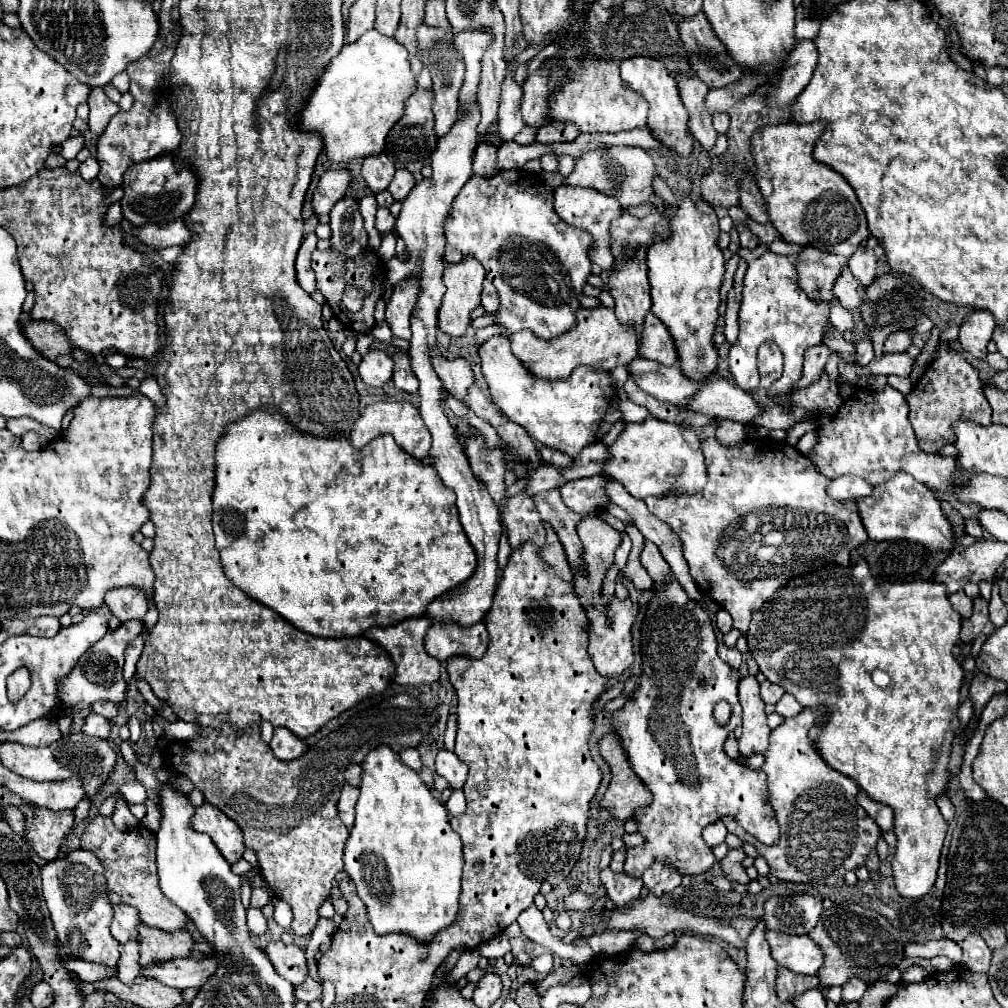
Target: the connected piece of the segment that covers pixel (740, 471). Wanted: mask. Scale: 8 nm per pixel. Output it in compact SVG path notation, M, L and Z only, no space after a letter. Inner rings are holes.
M711 435L701 439L701 449L709 478L701 492L695 495L665 495L663 499L651 497L645 499L645 503L647 509L661 521L669 523L683 541L683 553L699 589L717 601L717 605L721 605L733 617L733 627L745 635L751 621L751 611L763 607L763 603L771 599L771 595L789 579L805 571L819 569L829 561L849 565L849 553L869 537L861 525L855 501L833 501L827 495L827 485L831 479L821 475L803 453L785 441L753 437L727 447L721 445L715 435ZM775 531L781 533L781 545L775 545ZM765 545L771 547L769 561L757 557L757 551Z

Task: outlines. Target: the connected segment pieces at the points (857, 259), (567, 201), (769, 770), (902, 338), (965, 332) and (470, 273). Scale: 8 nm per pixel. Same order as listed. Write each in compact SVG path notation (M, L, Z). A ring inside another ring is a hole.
M865 247L865 249L857 249L851 257L849 257L849 269L851 273L867 287L873 283L875 279L875 269L877 269L877 259L873 255L873 249Z
M559 185L553 191L555 197L555 213L569 225L579 227L583 231L589 231L593 237L593 245L589 247L589 257L593 263L597 263L603 271L609 271L613 265L613 255L611 255L611 239L609 239L609 227L611 221L617 219L621 215L621 207L619 203L615 203L615 199L601 195L595 189L587 189L587 187L571 187L571 185Z
M803 709L797 717L785 719L781 727L771 731L765 765L761 769L767 773L769 801L781 829L779 843L767 847L753 839L733 818L723 817L721 821L729 833L737 835L745 843L753 843L757 853L765 857L771 875L777 879L843 885L845 871L855 871L859 865L865 865L865 859L877 845L881 829L855 803L859 787L843 773L833 771L807 739L819 713L819 709Z
M899 331L889 335L883 347L883 353L905 352L909 347L911 347L911 335L907 331Z
M973 311L967 315L959 329L961 347L977 359L987 355L987 343L991 341L995 329L995 319L989 311Z
M469 255L461 263L455 263L455 265L449 263L445 267L445 271L443 271L443 285L447 287L447 291L443 295L443 305L439 309L439 327L445 333L449 333L451 337L461 337L465 333L467 325L471 323L471 317L469 315L479 305L483 279L485 279L483 265L479 265L479 261L473 255Z

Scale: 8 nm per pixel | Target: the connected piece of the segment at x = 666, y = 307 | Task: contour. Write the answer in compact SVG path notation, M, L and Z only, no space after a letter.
M685 197L671 219L671 231L671 239L657 239L647 253L653 299L651 313L669 329L685 377L693 381L709 381L715 375L719 357L713 345L713 333L719 319L719 287L725 273L725 257L717 247L717 215L709 203L695 203L691 197Z

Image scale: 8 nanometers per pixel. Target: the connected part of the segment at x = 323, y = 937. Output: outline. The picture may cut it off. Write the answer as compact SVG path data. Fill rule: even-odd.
M319 919L319 923L317 923L313 935L311 935L311 941L309 941L309 945L307 945L307 953L305 953L309 965L315 965L315 963L317 963L317 961L315 961L315 953L319 951L321 943L331 941L333 931L335 931L335 923L333 923L331 919Z

